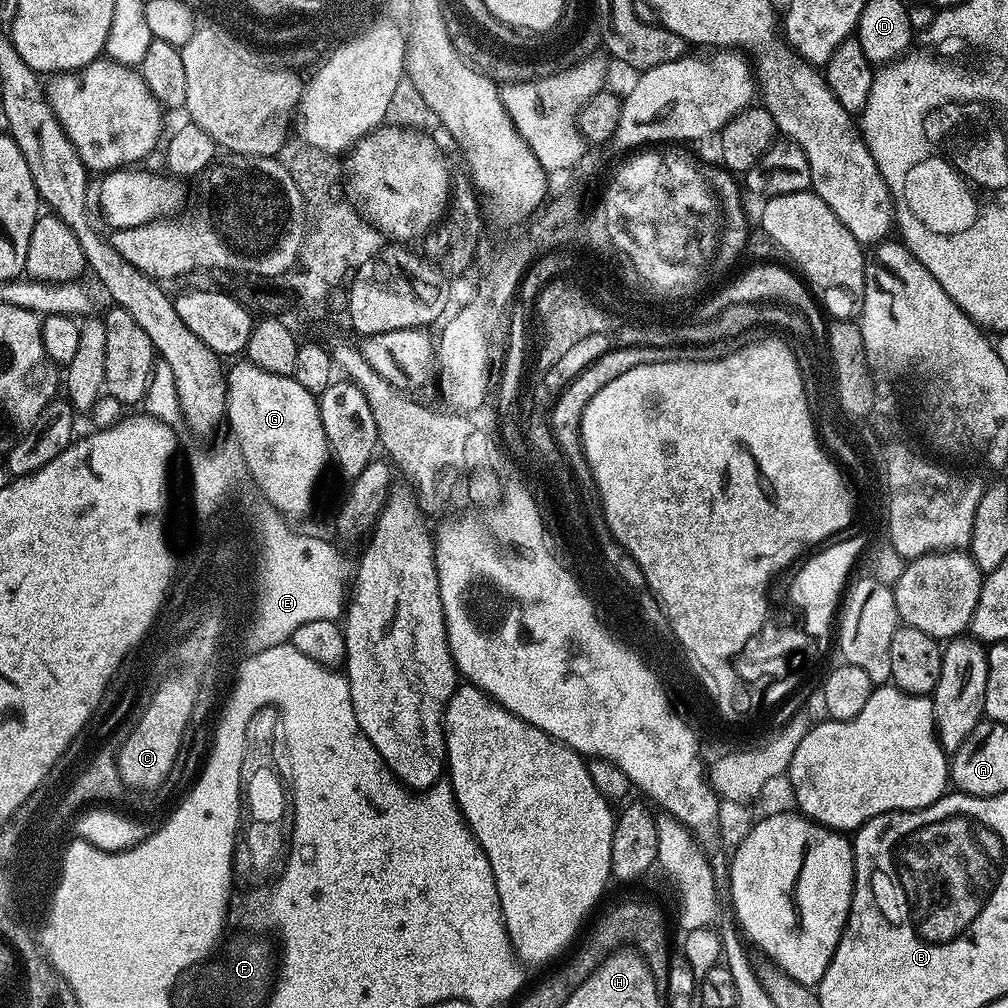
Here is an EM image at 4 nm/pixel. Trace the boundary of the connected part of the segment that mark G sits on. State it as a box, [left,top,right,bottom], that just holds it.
[226,362,328,512]

